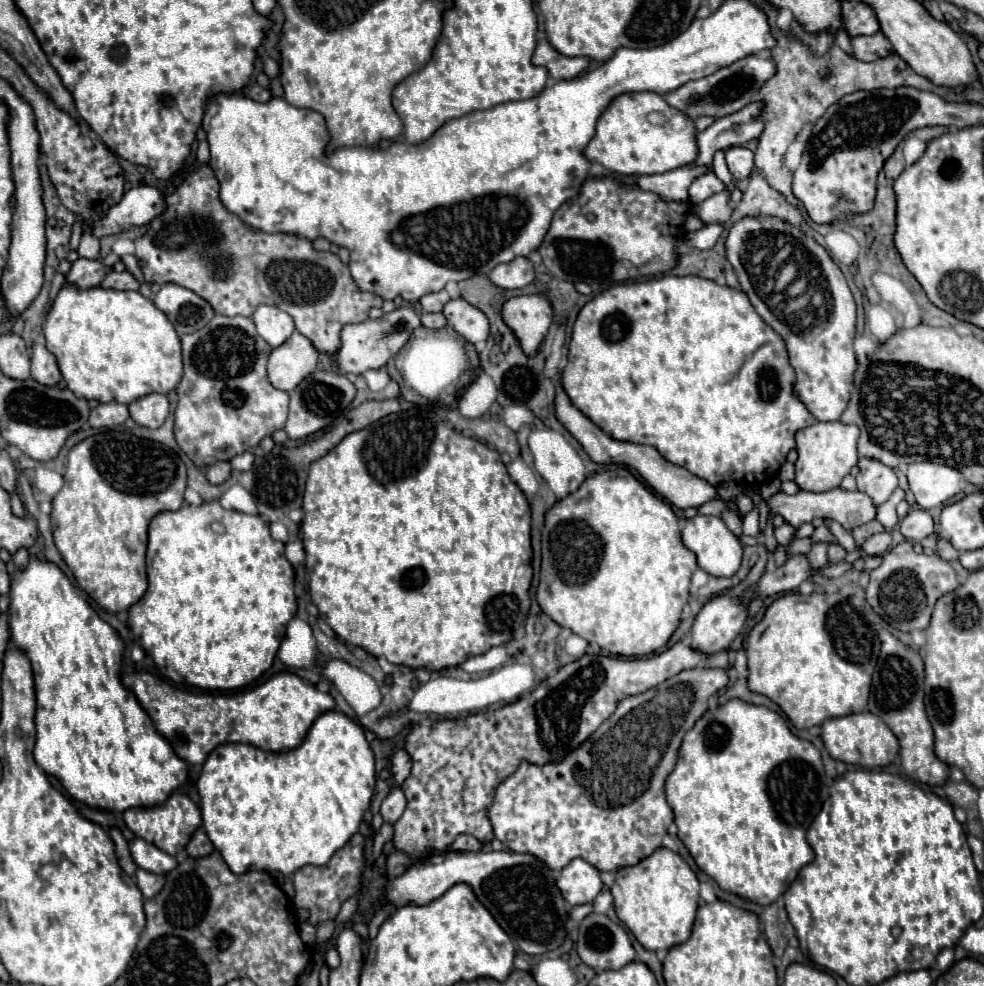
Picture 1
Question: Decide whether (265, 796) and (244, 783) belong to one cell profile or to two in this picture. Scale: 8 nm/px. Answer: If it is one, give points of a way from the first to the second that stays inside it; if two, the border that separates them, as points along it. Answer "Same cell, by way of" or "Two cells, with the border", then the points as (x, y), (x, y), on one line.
Same cell, by way of (256, 789)

